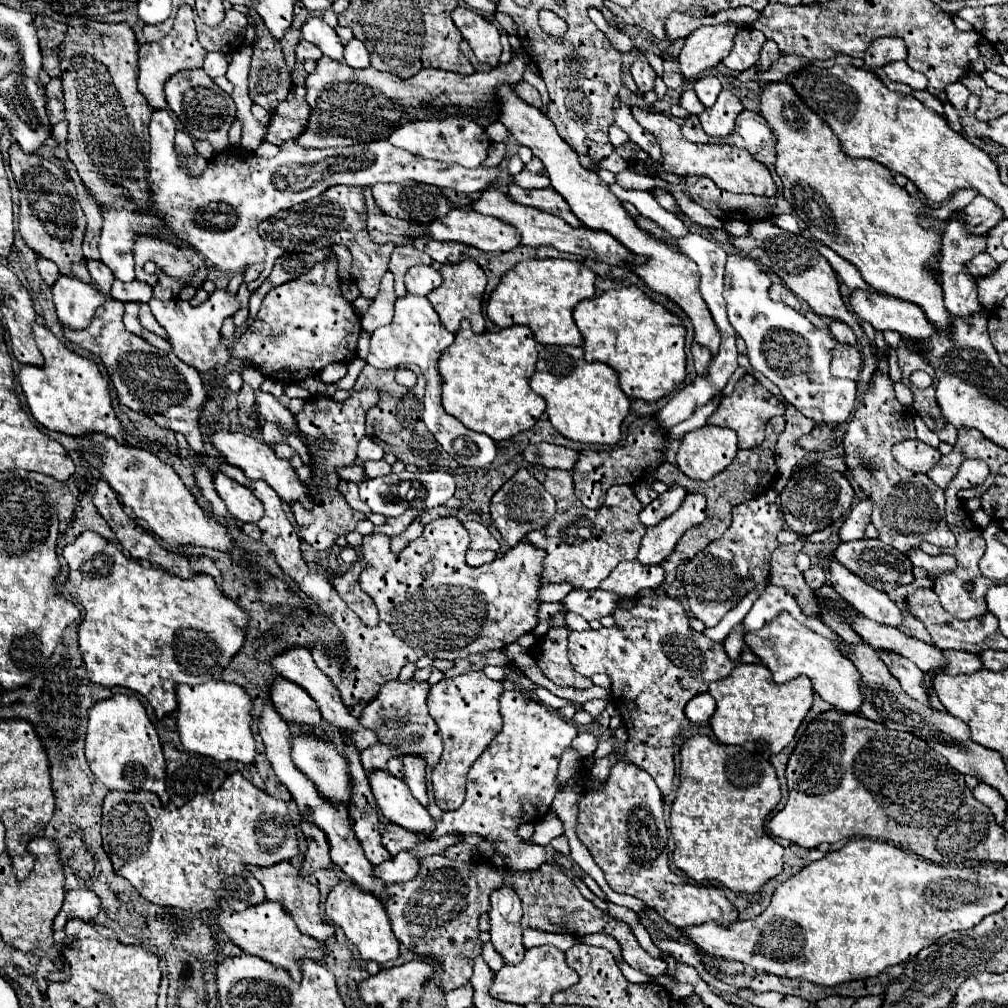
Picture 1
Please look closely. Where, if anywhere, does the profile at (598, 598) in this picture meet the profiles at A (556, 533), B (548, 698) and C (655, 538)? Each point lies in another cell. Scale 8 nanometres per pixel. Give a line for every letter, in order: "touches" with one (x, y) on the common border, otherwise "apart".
A: touches (586, 589)
B: apart
C: apart

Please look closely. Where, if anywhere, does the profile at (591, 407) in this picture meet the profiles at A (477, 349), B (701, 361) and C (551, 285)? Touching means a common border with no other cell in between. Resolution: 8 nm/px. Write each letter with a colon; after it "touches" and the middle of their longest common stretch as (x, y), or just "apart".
A: touches (530, 385)
B: apart
C: touches (560, 344)

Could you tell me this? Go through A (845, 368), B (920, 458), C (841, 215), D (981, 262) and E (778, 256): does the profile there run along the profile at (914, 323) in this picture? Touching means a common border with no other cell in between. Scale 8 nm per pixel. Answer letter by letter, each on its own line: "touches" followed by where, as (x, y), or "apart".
A: apart
B: apart
C: touches (913, 304)
D: apart
E: touches (855, 315)

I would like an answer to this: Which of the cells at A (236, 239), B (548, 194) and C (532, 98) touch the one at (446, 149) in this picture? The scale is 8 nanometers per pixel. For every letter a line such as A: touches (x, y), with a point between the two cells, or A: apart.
A: touches (430, 158)
B: apart
C: apart

